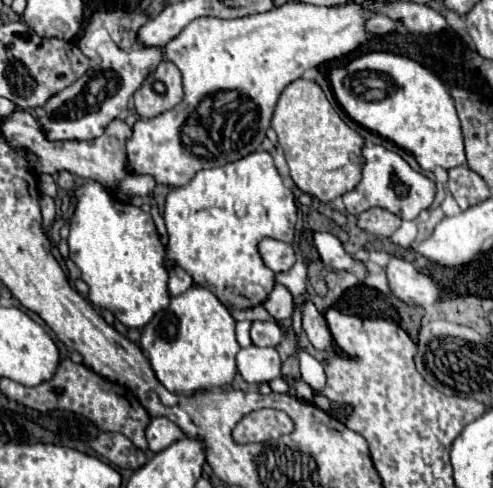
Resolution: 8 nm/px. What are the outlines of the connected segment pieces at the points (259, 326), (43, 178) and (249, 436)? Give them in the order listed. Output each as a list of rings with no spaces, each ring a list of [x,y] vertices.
[[[253,322],[251,340],[257,346],[277,346],[281,340],[281,330],[275,322]]]
[[[41,174],[39,176],[39,190],[41,190],[41,194],[47,194],[47,196],[57,194],[57,186],[55,186],[51,174]]]
[[[255,410],[233,428],[233,440],[237,444],[251,442],[267,442],[289,434],[293,430],[293,422],[285,412],[279,410]]]

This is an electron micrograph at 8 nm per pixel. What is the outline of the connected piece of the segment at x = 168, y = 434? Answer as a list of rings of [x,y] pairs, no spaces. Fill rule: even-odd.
[[[153,418],[147,426],[147,442],[151,452],[161,452],[163,448],[169,448],[175,440],[183,440],[183,432],[177,424],[173,424],[167,418]]]

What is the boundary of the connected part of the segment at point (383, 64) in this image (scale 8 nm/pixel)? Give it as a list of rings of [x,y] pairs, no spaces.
[[[369,52],[365,56],[355,58],[343,68],[331,70],[329,82],[331,82],[337,102],[357,124],[395,142],[399,148],[411,152],[423,170],[433,172],[439,166],[449,170],[449,168],[465,164],[463,134],[461,134],[455,102],[443,80],[431,70],[427,70],[425,66],[421,66],[419,62],[391,54],[391,52]]]

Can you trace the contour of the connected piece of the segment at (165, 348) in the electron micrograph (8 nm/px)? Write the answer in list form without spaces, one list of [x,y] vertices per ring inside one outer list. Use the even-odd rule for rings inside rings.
[[[189,288],[187,292],[175,296],[169,306],[153,316],[153,320],[141,332],[141,348],[147,352],[151,368],[159,382],[169,392],[179,392],[185,396],[193,396],[195,392],[203,392],[209,388],[221,388],[231,384],[235,378],[235,354],[239,352],[239,344],[235,340],[235,320],[231,312],[217,300],[213,292],[207,288]]]

